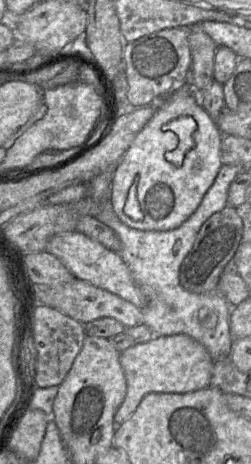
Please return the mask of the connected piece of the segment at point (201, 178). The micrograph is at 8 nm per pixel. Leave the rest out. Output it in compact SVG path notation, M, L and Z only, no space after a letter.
M188 82L181 84L169 95L159 100L157 102L157 109L153 117L137 134L122 159L114 167L110 201L113 210L115 211L119 219L124 224L140 230L167 231L179 227L197 209L204 194L213 184L220 170L220 167L223 164L220 154L222 137L223 135L220 132L216 122L212 120L206 110L201 106L196 91Z

